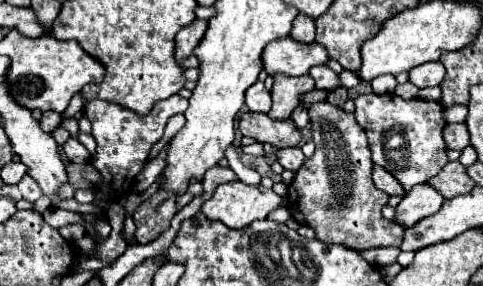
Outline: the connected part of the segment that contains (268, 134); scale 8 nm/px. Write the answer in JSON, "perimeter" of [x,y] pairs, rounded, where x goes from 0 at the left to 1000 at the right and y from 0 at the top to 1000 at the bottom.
{"perimeter":[[[509,392],[497,406],[493,448],[501,476],[518,476],[530,497],[559,497],[571,517],[613,510],[621,497],[621,455],[609,441],[605,420],[576,427],[555,413],[555,399]]]}

